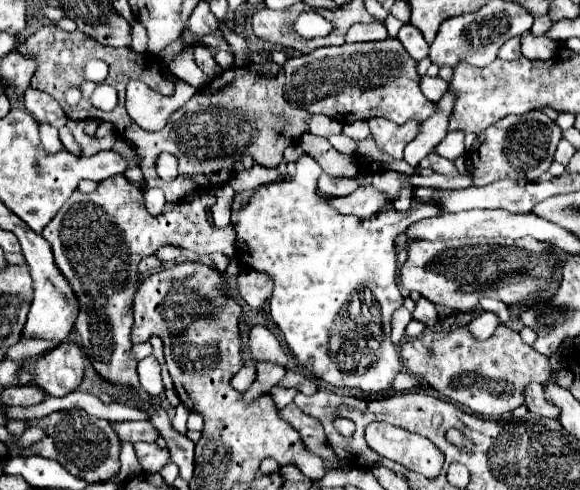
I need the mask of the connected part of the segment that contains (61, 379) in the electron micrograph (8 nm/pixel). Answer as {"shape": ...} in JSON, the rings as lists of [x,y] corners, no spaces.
{"shape":[[[62,341],[36,361],[34,383],[48,395],[64,397],[82,383],[84,353],[74,341]]]}

